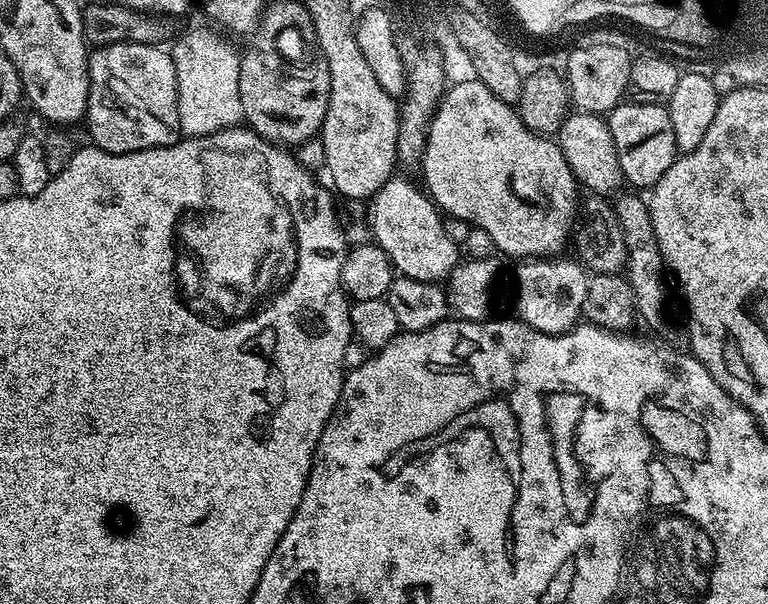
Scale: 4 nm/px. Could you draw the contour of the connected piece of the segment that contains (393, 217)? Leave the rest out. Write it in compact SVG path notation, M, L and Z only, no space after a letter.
M396 174L376 191L375 196L371 197L371 204L372 232L376 235L373 236L374 242L388 255L393 269L399 275L409 276L422 282L447 281L448 275L461 259L462 252L457 244L452 241L450 234L446 234L444 229L445 217L436 207L427 191L420 186L415 188L410 181L403 180L400 174Z

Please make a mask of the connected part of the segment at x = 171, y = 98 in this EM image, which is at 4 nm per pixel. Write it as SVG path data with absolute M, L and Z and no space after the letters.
M111 44L89 55L86 125L95 147L126 154L180 141L175 63L162 49L155 44Z

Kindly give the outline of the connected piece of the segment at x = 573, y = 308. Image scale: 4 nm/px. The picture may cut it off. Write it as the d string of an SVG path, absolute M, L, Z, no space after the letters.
M528 258L516 268L515 315L534 330L560 336L581 323L582 302L586 302L589 273L583 264L556 258Z

